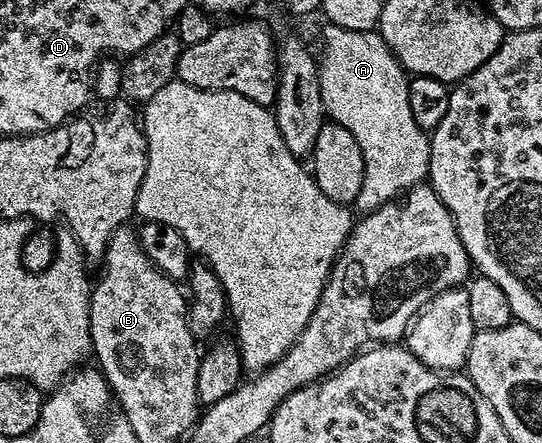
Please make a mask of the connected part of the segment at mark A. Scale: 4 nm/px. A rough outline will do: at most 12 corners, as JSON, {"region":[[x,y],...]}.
{"region":[[324,25],[326,117],[370,212],[427,178],[431,139],[378,29]]}

